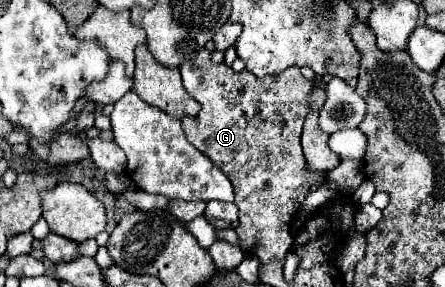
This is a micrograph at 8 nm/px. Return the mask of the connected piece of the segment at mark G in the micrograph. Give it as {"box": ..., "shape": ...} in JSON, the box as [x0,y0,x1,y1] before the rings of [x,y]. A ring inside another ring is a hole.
{"box":[180,48,328,266],"shape":[[[202,48],[192,62],[182,64],[180,74],[188,94],[202,104],[198,116],[182,118],[182,128],[188,136],[188,142],[194,144],[202,154],[206,154],[216,166],[220,166],[234,184],[236,204],[240,208],[240,226],[236,228],[236,234],[242,242],[242,248],[246,250],[246,254],[256,256],[260,260],[260,266],[272,260],[284,262],[294,240],[290,222],[296,218],[296,212],[304,198],[310,192],[318,190],[328,178],[328,172],[308,172],[306,158],[300,146],[302,124],[310,108],[308,100],[316,84],[306,80],[298,66],[264,78],[256,78],[248,70],[234,72],[224,62],[214,64],[206,48]]]}

